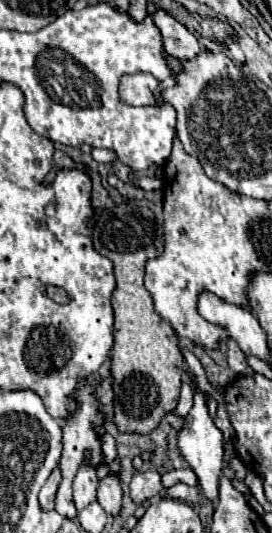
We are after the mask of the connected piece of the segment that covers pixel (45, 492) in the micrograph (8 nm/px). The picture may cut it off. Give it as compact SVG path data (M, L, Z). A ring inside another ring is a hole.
M54 468L52 474L50 474L50 478L46 480L46 484L40 490L40 506L44 510L52 510L54 508L54 496L56 496L58 484L60 484L60 470Z

